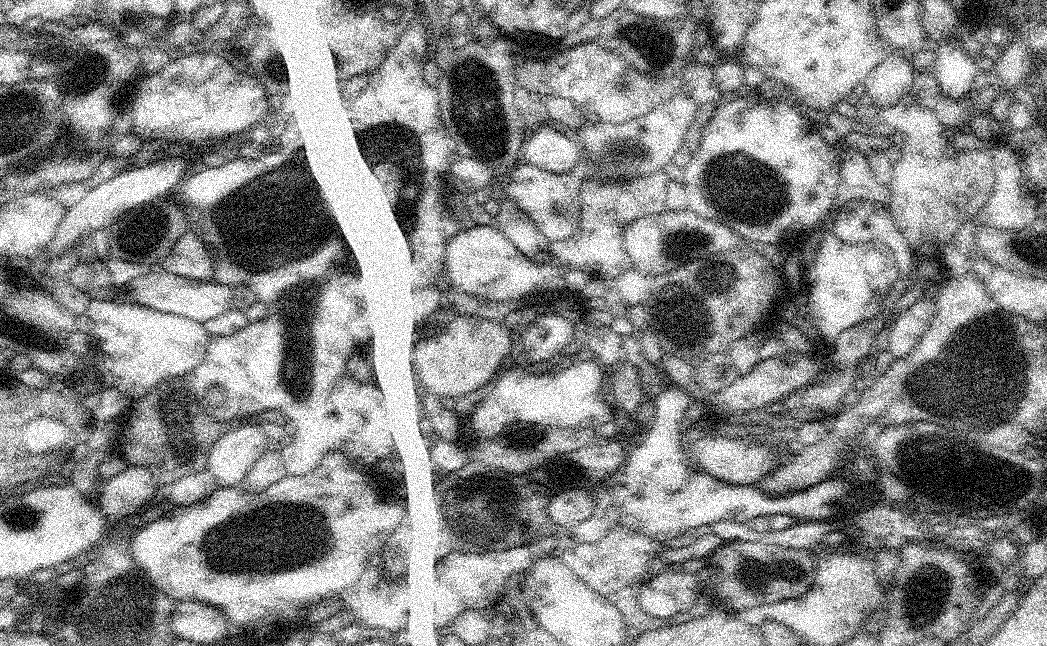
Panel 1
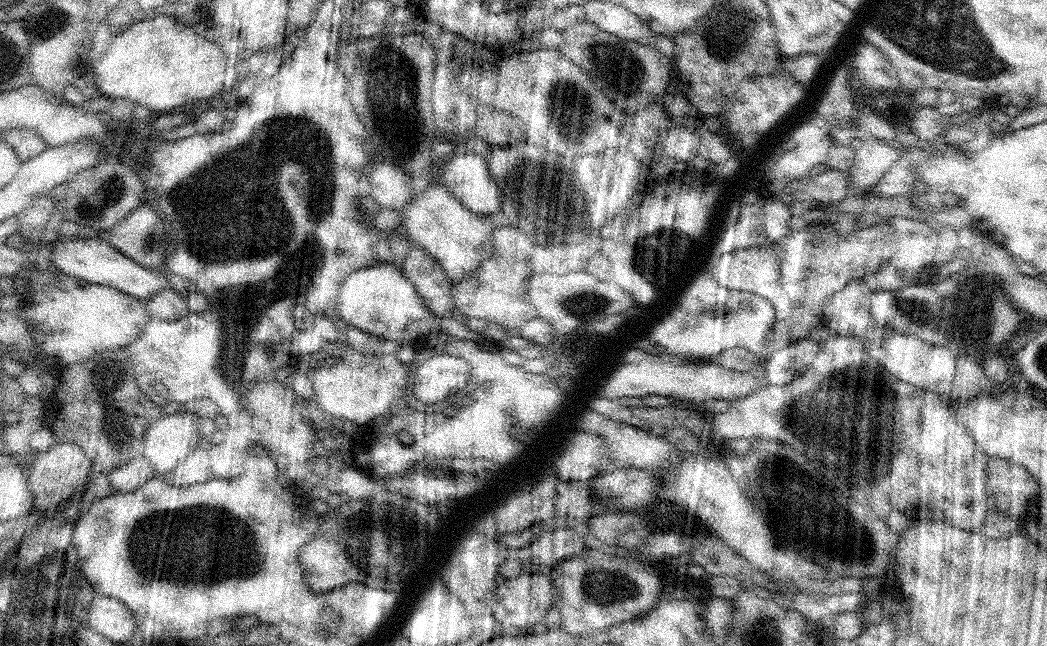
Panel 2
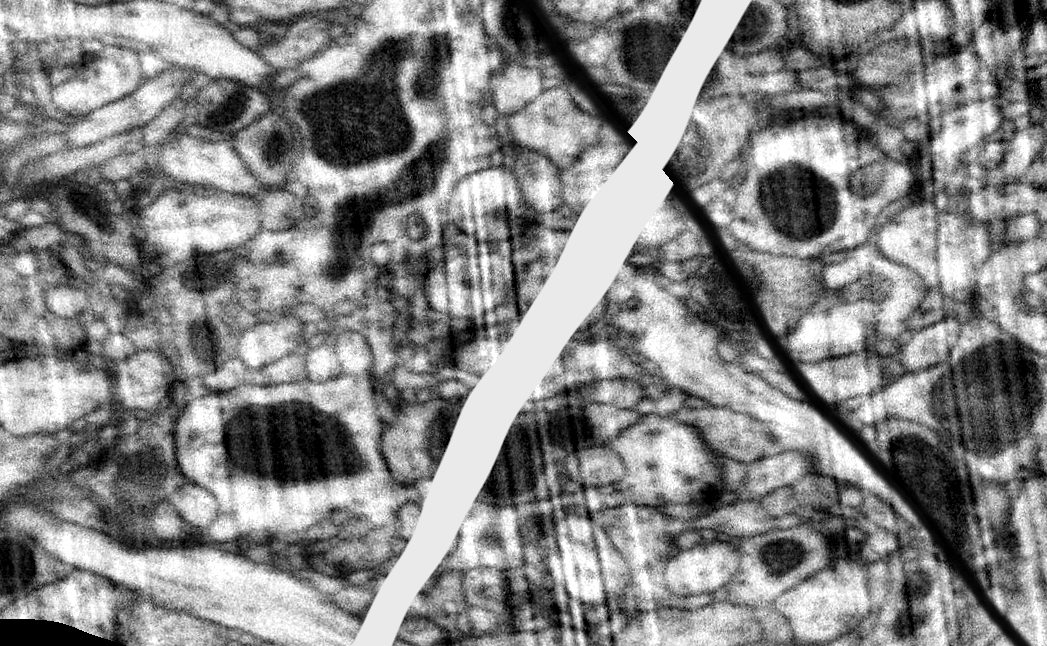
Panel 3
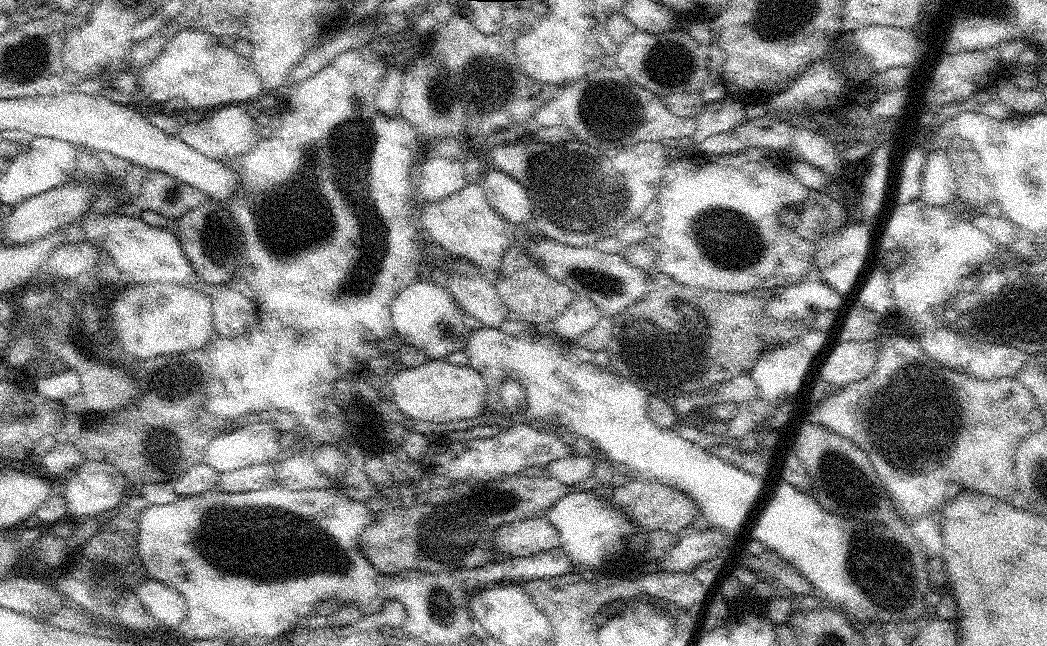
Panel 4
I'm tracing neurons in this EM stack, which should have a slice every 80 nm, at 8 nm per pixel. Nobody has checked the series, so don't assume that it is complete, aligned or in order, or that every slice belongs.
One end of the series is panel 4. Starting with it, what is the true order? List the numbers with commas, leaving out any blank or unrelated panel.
4, 3, 2, 1

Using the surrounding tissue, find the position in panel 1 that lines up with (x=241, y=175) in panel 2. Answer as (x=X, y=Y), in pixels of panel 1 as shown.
(x=283, y=189)

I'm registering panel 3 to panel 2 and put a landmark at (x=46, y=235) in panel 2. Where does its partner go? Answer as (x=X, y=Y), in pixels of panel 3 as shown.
(x=172, y=139)

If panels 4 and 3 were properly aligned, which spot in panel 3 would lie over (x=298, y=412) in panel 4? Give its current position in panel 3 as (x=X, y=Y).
(x=332, y=301)

